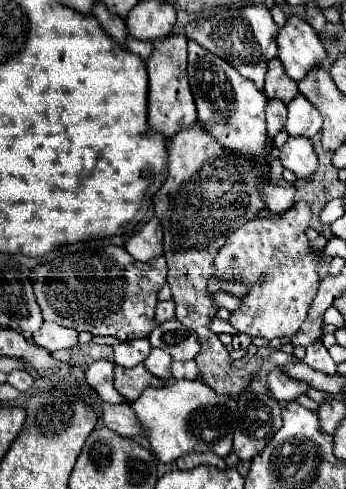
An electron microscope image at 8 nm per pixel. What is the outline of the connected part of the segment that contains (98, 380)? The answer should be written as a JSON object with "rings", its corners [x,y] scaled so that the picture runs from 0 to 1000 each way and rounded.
{"rings":[[[275,738],[251,751],[246,775],[251,775],[251,787],[275,796],[286,812],[303,816],[309,824],[350,824],[361,816],[327,791],[327,751],[332,742],[321,738]]]}

